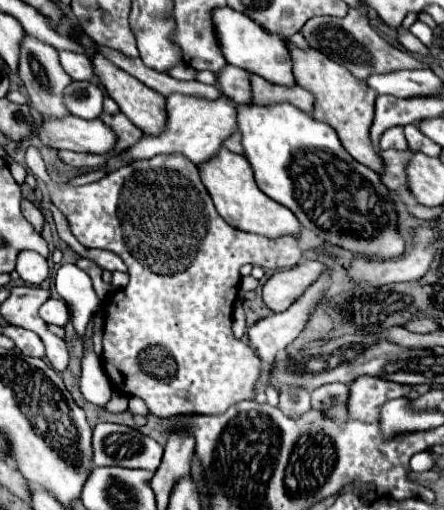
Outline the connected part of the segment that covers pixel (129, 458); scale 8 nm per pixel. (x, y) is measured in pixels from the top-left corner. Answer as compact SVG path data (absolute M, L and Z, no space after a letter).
M115 423L95 425L93 451L95 451L95 465L99 467L117 465L147 471L155 471L163 455L163 449L157 441L141 435L137 429Z

